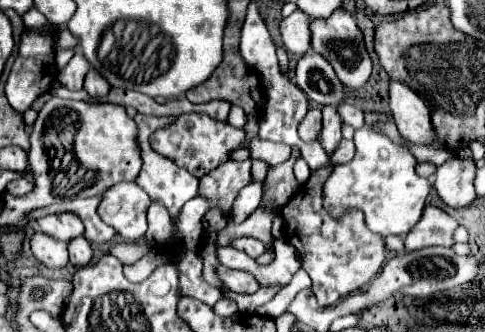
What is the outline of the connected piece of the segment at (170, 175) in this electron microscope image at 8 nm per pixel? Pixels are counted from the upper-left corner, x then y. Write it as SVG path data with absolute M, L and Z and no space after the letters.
M135 115L135 123L137 123L137 127L139 127L141 157L143 157L143 167L141 167L141 171L139 171L139 175L137 175L137 179L135 179L135 183L137 183L139 187L143 187L153 201L161 203L161 205L169 211L169 215L171 215L171 219L173 219L173 235L177 237L175 219L177 219L177 215L181 213L181 207L183 207L189 199L197 197L199 179L193 177L189 171L177 167L177 165L171 163L169 159L157 155L157 153L151 151L151 147L149 147L149 135L151 135L151 131L153 131L155 127L163 127L163 125L173 123L173 121L175 121L175 117L145 117L145 115Z

